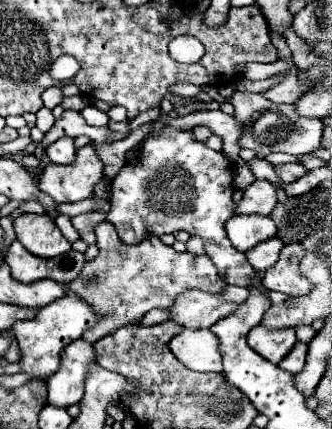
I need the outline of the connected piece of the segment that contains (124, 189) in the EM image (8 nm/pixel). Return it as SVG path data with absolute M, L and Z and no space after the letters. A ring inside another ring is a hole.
M159 114L159 118L151 122L150 139L142 141L141 156L137 166L123 166L121 172L111 182L111 210L107 212L107 220L117 228L119 238L123 242L143 242L151 236L173 234L177 230L187 230L191 236L201 236L205 240L207 256L219 268L219 276L225 278L227 284L237 286L253 286L257 282L257 272L249 266L243 252L233 248L225 234L225 222L235 214L233 202L233 168L229 158L223 152L215 152L207 148L205 142L199 142L191 130L177 130L169 124L169 116Z

